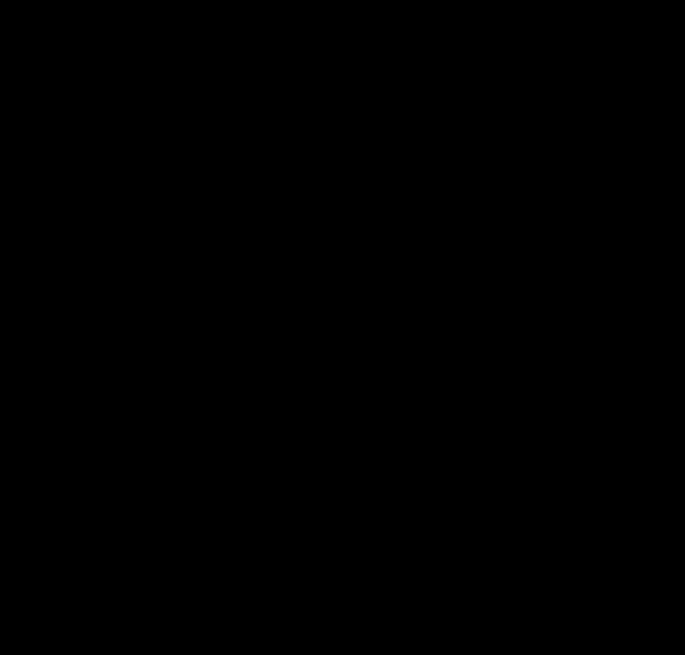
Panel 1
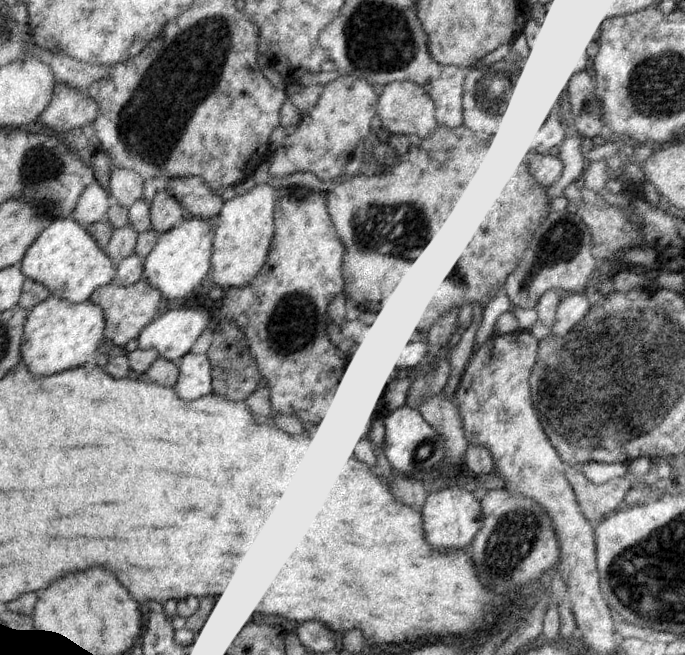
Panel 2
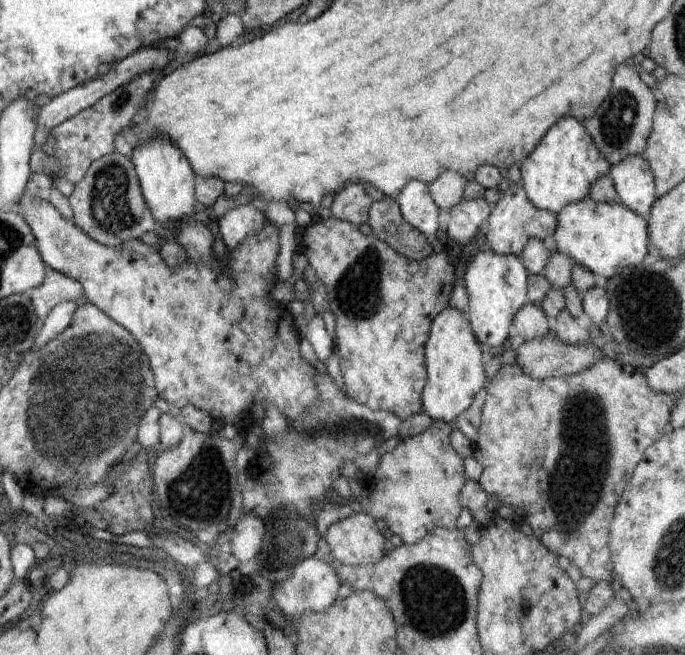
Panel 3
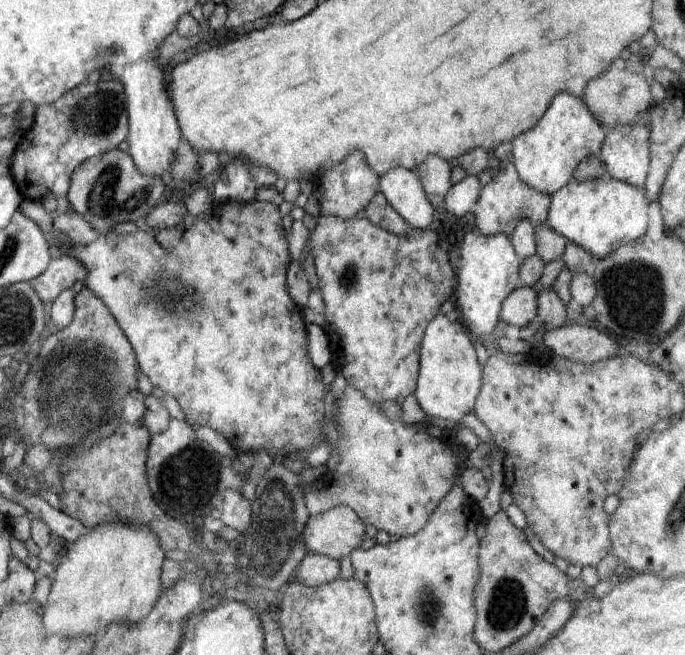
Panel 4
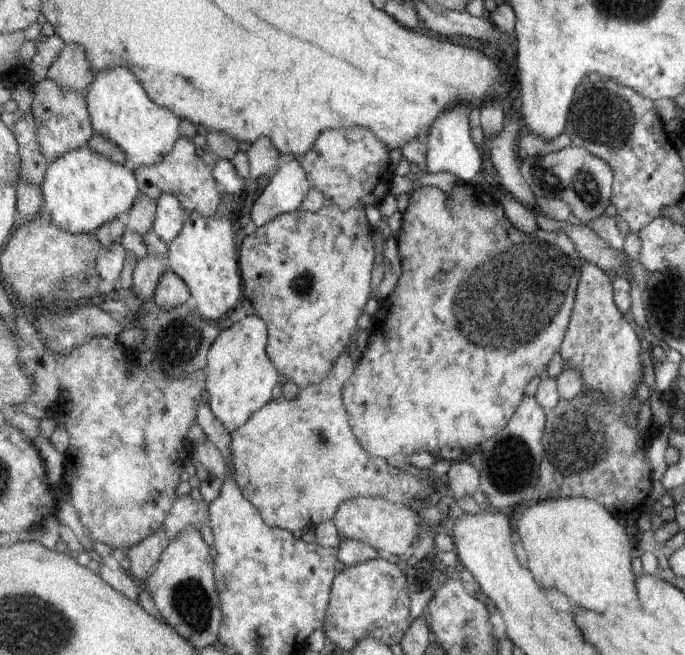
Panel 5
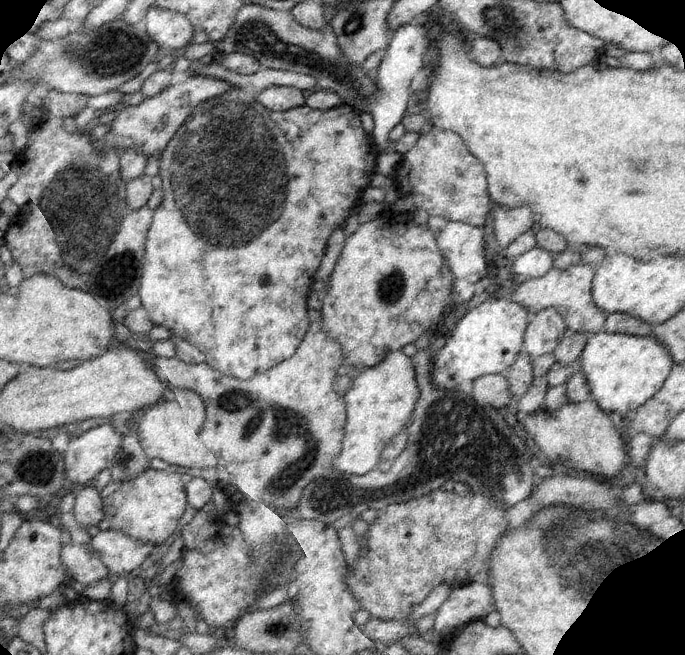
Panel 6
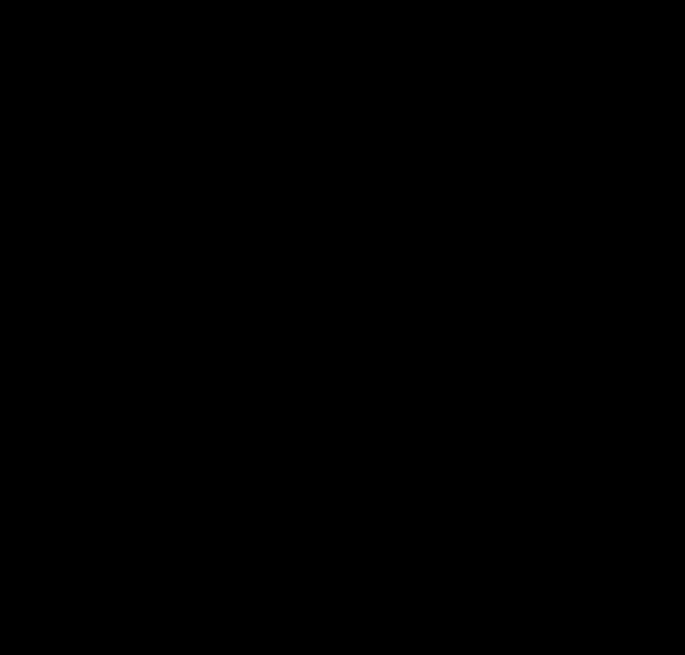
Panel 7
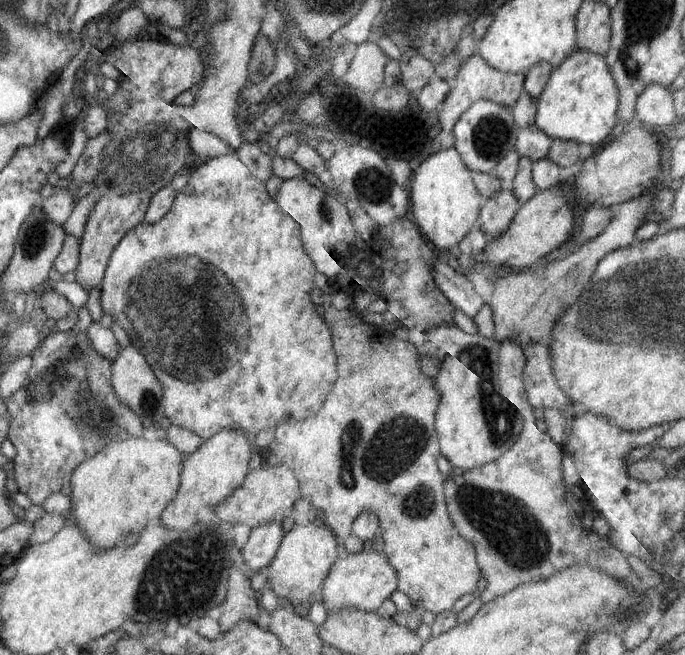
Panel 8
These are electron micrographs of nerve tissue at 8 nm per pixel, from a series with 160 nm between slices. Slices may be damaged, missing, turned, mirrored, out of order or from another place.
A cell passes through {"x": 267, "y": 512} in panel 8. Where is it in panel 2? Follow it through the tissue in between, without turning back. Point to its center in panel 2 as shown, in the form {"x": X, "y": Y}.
{"x": 404, "y": 106}

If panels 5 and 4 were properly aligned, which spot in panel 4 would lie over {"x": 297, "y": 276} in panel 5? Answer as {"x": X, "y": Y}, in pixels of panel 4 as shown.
{"x": 387, "y": 276}

